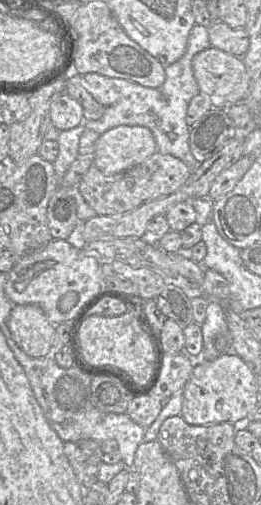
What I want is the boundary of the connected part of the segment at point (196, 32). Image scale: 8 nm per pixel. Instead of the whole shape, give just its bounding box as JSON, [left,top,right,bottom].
[82,24,210,173]

